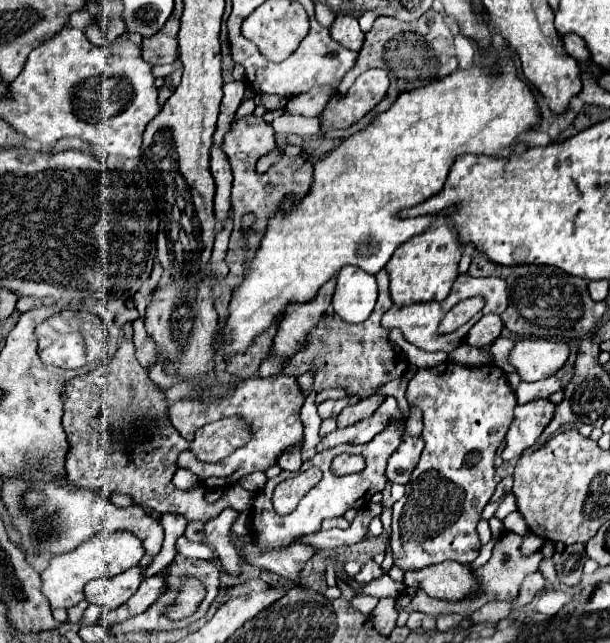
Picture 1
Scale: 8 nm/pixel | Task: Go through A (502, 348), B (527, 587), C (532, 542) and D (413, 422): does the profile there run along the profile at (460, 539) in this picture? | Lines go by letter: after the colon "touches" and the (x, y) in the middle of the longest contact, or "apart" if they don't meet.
A: touches (499, 367)
B: apart
C: apart
D: touches (422, 417)

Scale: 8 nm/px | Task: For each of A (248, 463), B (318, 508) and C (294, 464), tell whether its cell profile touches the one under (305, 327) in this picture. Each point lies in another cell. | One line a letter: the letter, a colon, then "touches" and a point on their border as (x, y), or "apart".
A: touches (269, 376)
B: apart
C: apart

